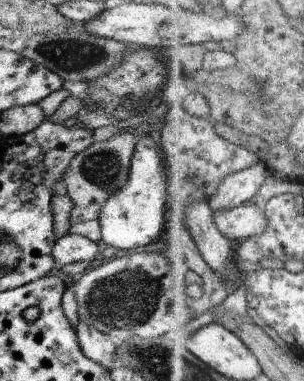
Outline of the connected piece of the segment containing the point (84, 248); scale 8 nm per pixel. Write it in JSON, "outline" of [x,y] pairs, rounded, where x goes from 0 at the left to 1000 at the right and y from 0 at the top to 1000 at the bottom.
{"outline":[[[220,609],[181,630],[168,669],[188,698],[211,698],[234,688],[309,682],[316,672],[326,672],[332,648],[332,640],[303,635],[280,619]]]}

